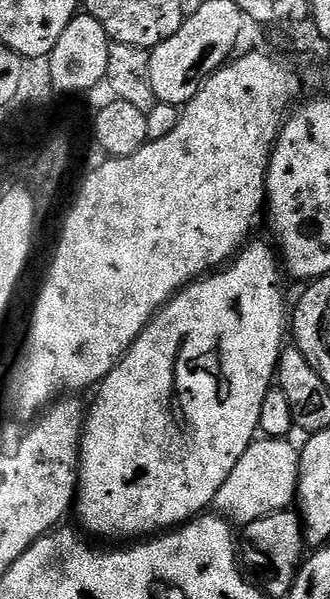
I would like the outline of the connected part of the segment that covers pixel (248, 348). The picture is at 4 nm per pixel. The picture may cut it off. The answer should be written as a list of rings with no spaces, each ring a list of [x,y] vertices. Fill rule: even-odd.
[[[248,240],[226,267],[192,281],[190,285],[184,285],[156,313],[153,320],[145,327],[145,331],[141,331],[139,338],[131,344],[127,354],[94,390],[95,402],[89,405],[87,420],[83,423],[83,446],[79,453],[77,490],[79,521],[92,538],[108,537],[111,543],[127,543],[132,539],[146,539],[152,535],[177,529],[188,521],[194,521],[196,517],[206,514],[214,506],[217,491],[221,491],[225,479],[229,479],[241,455],[245,455],[245,451],[249,451],[249,447],[256,441],[261,419],[261,403],[273,388],[279,368],[279,357],[285,348],[283,340],[288,340],[289,337],[289,301],[287,305],[287,297],[283,294],[284,274],[281,272],[281,261],[276,250],[270,244],[267,246],[265,242],[255,240]]]

